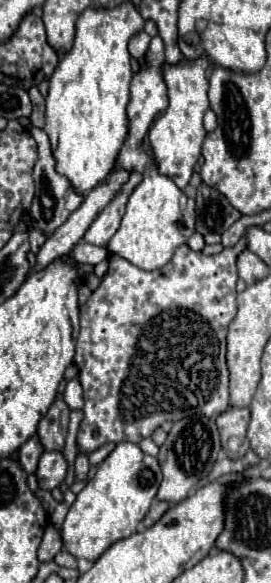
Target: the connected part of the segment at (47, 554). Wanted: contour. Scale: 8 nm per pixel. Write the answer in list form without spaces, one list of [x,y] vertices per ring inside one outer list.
[[[47,525],[39,547],[39,561],[53,561],[53,557],[61,551],[61,547],[63,547],[63,539],[59,529],[55,525]]]

